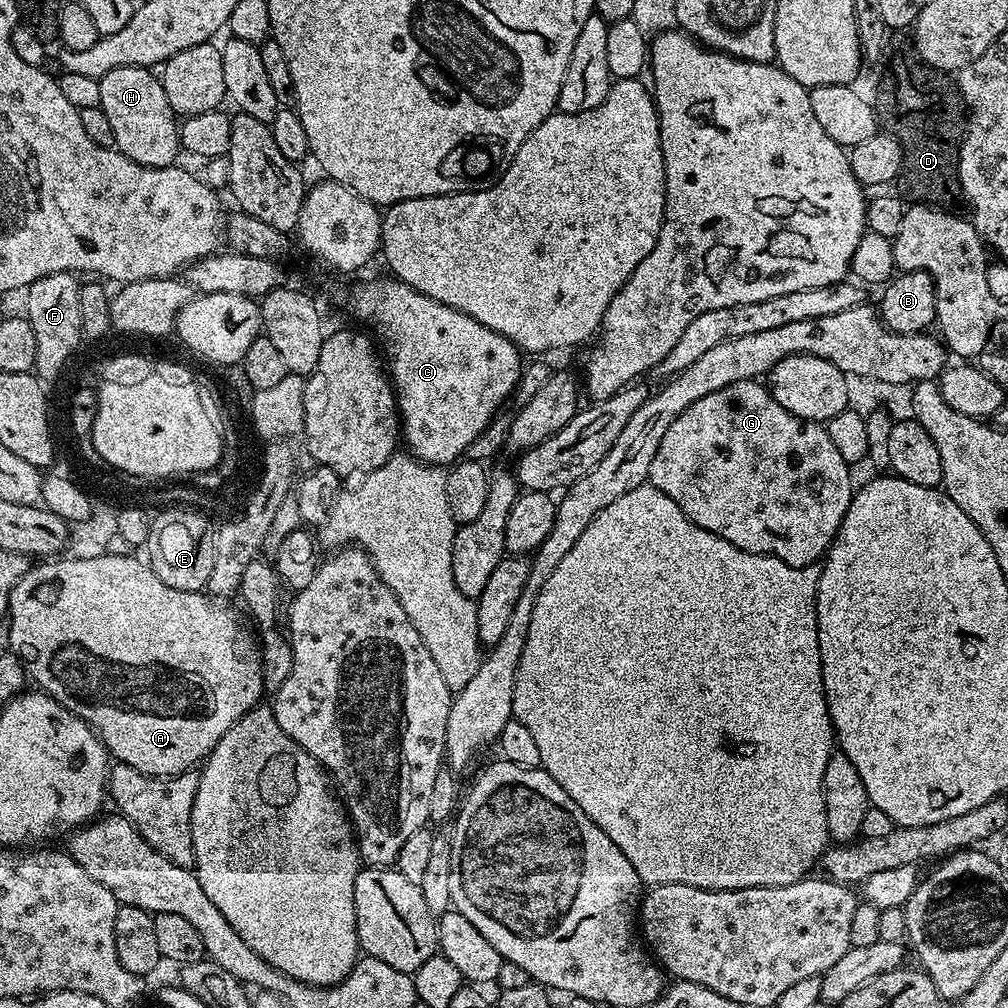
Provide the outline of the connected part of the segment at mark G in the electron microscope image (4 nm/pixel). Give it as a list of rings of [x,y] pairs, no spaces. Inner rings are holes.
[[[743,380],[698,398],[662,434],[647,483],[674,498],[698,526],[747,552],[773,556],[795,568],[816,564],[827,553],[852,501],[853,469],[838,454],[823,423],[803,420],[778,406],[763,383]]]

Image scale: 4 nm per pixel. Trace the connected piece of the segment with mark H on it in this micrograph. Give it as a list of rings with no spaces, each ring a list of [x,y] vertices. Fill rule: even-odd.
[[[126,66],[118,70],[110,70],[100,79],[100,109],[106,114],[110,127],[114,129],[114,147],[126,158],[151,168],[170,168],[177,163],[176,155],[181,155],[180,129],[178,117],[172,111],[170,102],[166,102],[166,90],[159,75],[146,68]]]

